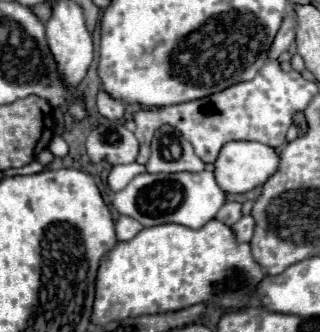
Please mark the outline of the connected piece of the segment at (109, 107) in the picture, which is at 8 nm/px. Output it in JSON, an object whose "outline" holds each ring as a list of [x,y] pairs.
{"outline":[[[104,90],[98,92],[98,112],[108,120],[120,120],[124,116],[124,102],[110,98]]]}

